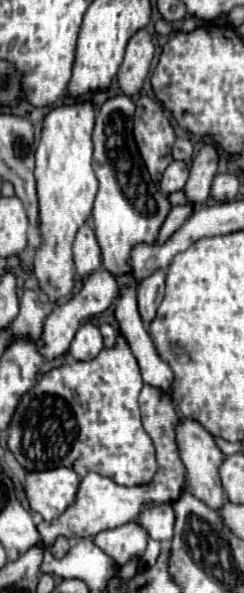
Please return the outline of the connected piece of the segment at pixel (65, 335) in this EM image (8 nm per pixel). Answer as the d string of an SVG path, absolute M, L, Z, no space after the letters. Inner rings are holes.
M101 267L97 273L93 273L93 275L85 281L85 285L83 285L81 291L77 291L67 303L57 305L57 307L47 315L47 319L45 319L45 323L43 323L43 335L41 335L41 341L43 341L43 357L45 357L47 361L53 361L55 357L67 353L69 343L73 341L73 337L75 337L79 325L81 325L85 319L89 319L89 317L93 317L93 315L105 311L113 301L117 301L117 295L119 295L117 283L115 283L115 279L113 279L113 275L111 275L109 271L105 271L105 269Z

